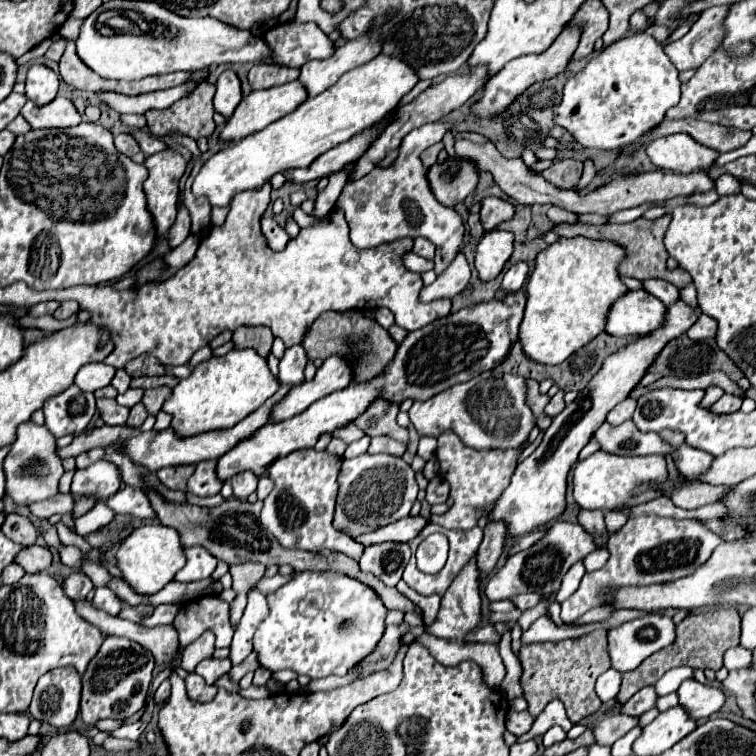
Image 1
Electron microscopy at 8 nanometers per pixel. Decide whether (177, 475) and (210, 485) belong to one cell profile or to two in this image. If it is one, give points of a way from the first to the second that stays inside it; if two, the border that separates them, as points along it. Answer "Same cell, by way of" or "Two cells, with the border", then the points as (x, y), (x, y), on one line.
Two cells, with the border (189, 491), (189, 488), (187, 487), (187, 481), (189, 481), (189, 479), (192, 477), (192, 474), (194, 474), (195, 465)

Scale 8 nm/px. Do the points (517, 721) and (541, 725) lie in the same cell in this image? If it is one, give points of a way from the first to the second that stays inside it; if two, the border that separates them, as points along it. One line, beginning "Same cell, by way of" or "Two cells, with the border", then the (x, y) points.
Two cells, with the border (517, 737), (527, 734), (529, 731), (531, 731), (532, 726), (535, 722), (535, 717)

